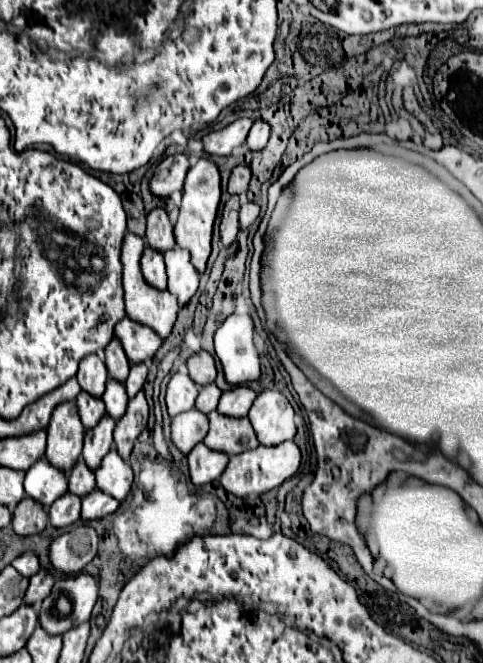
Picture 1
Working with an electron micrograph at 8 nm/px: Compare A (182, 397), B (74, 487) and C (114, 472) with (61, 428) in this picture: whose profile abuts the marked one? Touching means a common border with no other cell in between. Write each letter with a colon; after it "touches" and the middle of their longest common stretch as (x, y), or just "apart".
A: apart
B: touches (74, 465)
C: apart

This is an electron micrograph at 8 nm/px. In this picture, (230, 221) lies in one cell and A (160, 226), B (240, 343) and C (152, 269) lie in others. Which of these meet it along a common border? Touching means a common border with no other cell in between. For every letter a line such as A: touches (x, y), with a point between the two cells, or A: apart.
A: apart
B: apart
C: apart

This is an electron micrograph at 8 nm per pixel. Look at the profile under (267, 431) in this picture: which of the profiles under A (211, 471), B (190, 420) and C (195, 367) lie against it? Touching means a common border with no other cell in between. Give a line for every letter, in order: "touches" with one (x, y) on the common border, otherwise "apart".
A: apart
B: apart
C: apart

